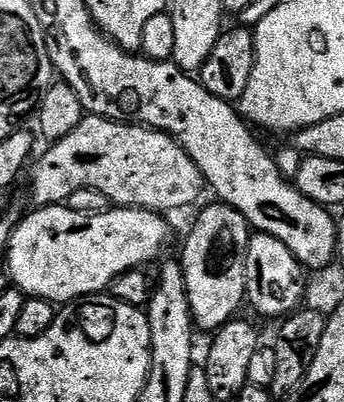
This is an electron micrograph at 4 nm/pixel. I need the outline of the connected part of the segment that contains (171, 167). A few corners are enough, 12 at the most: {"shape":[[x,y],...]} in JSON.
{"shape":[[86,116],[32,166],[39,207],[95,190],[167,212],[204,191],[169,134]]}

